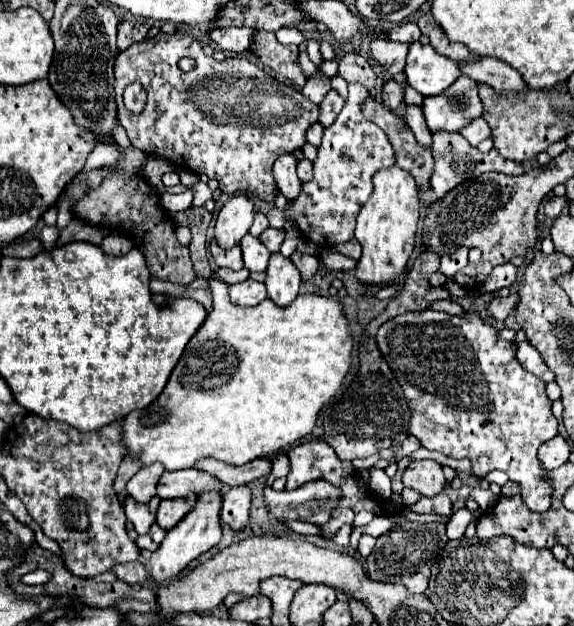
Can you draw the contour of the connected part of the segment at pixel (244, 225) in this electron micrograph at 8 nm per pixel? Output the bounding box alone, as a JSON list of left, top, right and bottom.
[215,195,255,249]

